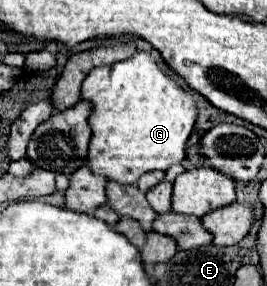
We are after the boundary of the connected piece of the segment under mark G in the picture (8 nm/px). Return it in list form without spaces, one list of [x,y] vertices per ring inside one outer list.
[[[138,52],[126,62],[94,68],[82,82],[80,98],[92,104],[92,114],[88,118],[92,140],[86,160],[94,174],[120,184],[136,184],[142,174],[152,170],[168,170],[172,164],[180,164],[186,158],[186,140],[190,138],[198,116],[196,104],[186,90],[182,90],[158,68],[148,52]]]

